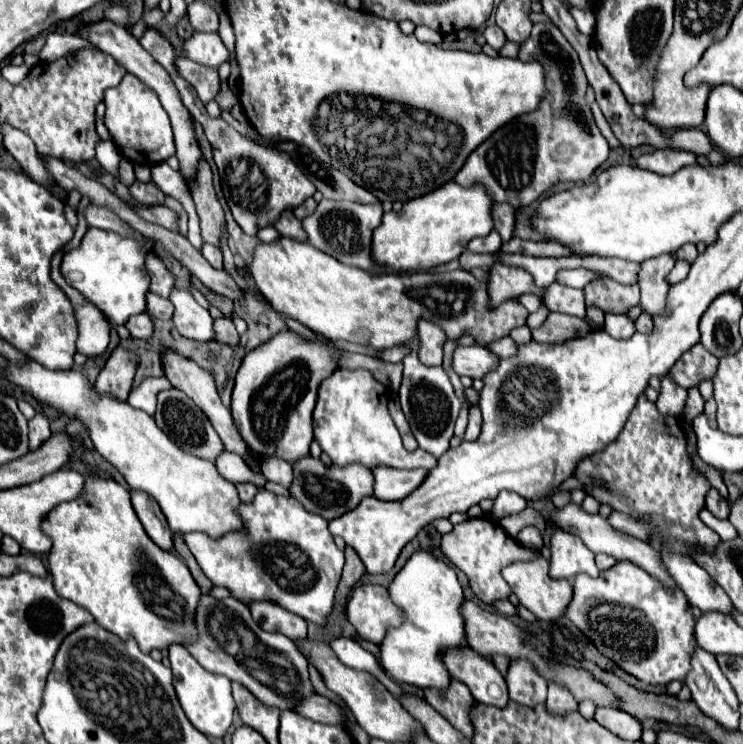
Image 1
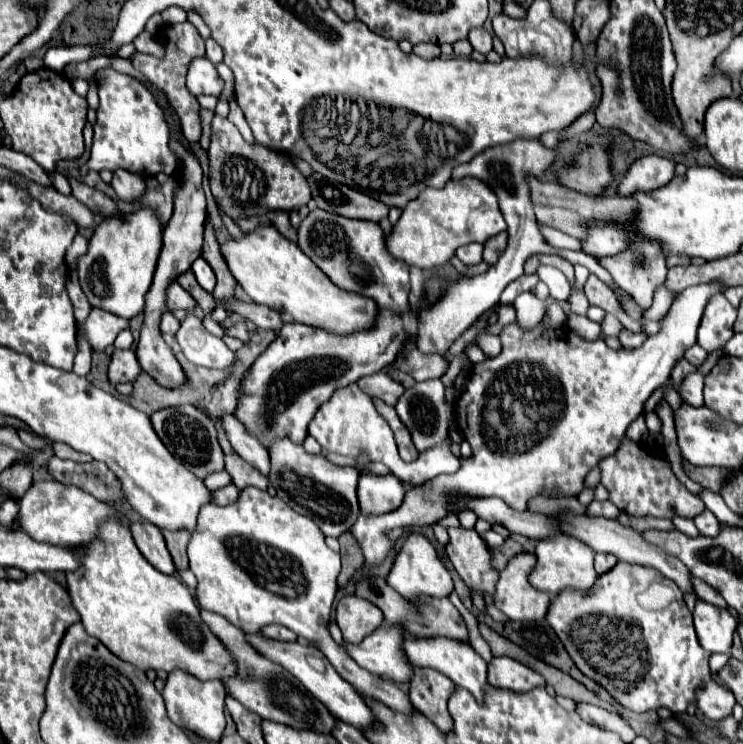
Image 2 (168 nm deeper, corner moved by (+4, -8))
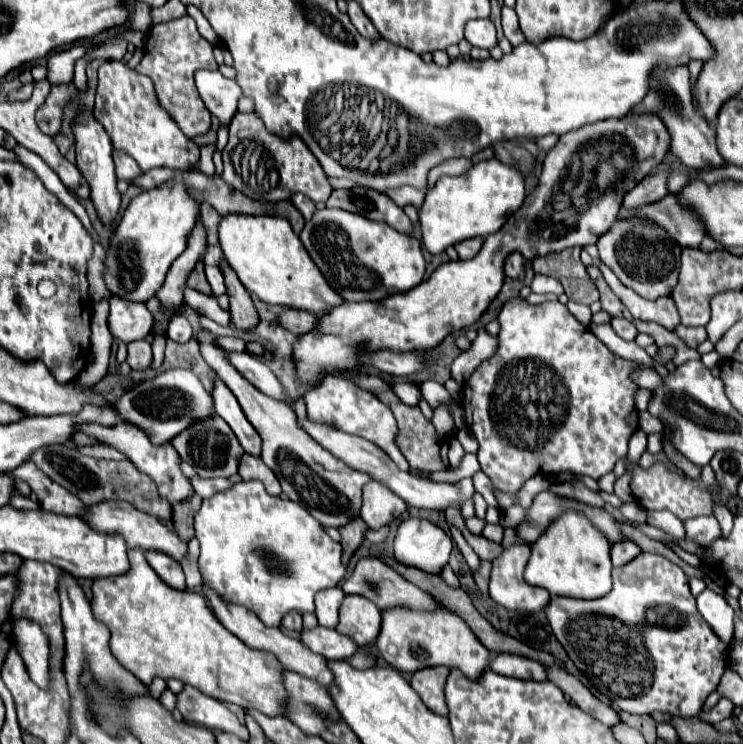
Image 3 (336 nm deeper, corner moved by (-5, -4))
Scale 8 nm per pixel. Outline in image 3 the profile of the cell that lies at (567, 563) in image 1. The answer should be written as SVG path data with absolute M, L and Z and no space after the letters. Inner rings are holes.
M567 511L549 525L549 531L531 543L531 559L525 567L525 581L547 589L551 595L599 599L611 591L609 549L609 541L581 513Z

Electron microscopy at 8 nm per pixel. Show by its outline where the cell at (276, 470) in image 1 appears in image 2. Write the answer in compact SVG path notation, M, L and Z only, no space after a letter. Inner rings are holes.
M222 413L218 415L222 431L226 435L226 439L230 441L230 445L234 447L234 451L248 461L250 465L254 465L256 469L260 469L264 475L268 475L268 451L264 449L264 445L246 431L246 427L236 419L234 413Z

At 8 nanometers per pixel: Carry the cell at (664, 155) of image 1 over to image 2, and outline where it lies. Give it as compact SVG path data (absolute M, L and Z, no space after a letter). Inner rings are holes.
M648 155L630 167L622 183L618 185L618 195L630 197L634 191L654 191L670 183L674 177L674 163L660 155Z

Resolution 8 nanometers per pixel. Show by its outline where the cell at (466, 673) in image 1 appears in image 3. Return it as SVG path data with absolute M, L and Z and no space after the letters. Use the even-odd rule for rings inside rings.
M397 607L383 611L383 623L375 647L379 655L397 671L415 673L417 669L425 669L425 667L447 665L451 669L457 667L473 681L481 679L483 671L489 667L491 661L491 651L485 649L485 645L475 639L473 631L465 627L465 623L449 609L423 613L423 611Z

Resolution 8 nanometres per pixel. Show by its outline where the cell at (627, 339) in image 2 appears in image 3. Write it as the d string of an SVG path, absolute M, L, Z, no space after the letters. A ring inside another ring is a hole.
M611 319L611 325L613 325L615 333L617 333L619 337L627 339L627 341L631 341L631 339L637 337L637 329L635 329L635 325L633 325L631 321L627 321L627 319Z

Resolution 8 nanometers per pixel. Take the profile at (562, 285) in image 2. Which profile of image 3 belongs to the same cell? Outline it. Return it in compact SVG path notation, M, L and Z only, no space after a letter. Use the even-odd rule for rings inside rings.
M535 275L533 283L531 283L531 291L533 293L555 293L555 295L561 295L563 287L551 275Z

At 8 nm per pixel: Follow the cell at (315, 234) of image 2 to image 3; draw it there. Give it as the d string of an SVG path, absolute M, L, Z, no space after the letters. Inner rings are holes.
M343 209L315 211L301 231L301 241L325 279L345 301L381 301L395 293L405 293L423 281L425 259L421 241Z

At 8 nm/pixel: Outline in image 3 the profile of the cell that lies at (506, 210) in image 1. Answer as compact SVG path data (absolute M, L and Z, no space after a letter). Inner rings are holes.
M517 251L517 253L511 253L507 259L505 259L505 275L507 277L513 277L513 279L523 279L523 255Z

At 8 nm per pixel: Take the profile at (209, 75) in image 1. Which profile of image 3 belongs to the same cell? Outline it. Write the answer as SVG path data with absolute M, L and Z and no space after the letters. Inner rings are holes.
M189 15L151 27L147 35L145 55L135 71L153 79L159 103L171 113L171 117L187 137L205 135L211 129L211 115L205 103L201 103L193 81L193 73L197 69L217 69L217 63L213 57L213 45L199 35L195 21Z

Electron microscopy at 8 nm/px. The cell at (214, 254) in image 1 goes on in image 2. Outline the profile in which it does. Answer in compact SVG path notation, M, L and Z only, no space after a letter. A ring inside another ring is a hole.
M200 257L200 259L196 259L196 263L192 265L192 271L194 271L200 287L206 289L208 293L212 293L212 291L214 291L214 285L216 285L216 277L214 277L214 271L208 267L208 263Z

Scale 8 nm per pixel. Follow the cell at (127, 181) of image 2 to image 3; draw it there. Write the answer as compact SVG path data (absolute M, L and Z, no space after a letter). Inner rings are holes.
M115 151L113 153L113 161L115 161L115 171L117 171L117 177L127 181L127 183L133 183L139 175L143 175L143 171L139 169L139 165L125 153L121 151Z

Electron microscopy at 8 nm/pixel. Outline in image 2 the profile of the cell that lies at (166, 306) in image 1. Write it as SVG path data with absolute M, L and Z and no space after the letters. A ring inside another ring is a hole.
M168 311L168 313L164 313L162 323L160 323L162 333L170 333L170 335L174 335L174 333L178 331L178 327L180 327L180 321L178 321L170 311Z

